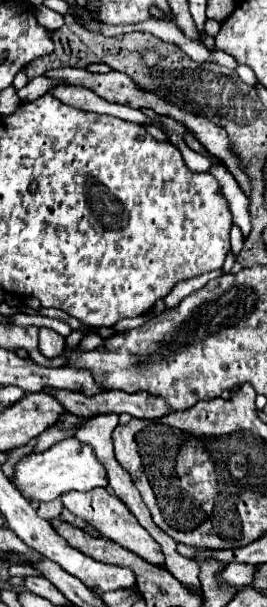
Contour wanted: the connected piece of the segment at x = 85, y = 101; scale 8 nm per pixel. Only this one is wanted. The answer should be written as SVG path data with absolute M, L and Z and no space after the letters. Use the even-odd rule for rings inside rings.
M66 85L66 87L56 87L54 91L50 91L52 95L56 95L56 99L60 99L62 103L74 105L78 109L84 111L94 111L94 113L108 113L112 117L120 117L126 121L150 121L142 111L134 111L130 107L120 107L116 103L108 103L106 99L100 99L98 95L94 95L90 89L86 87L76 87L76 85Z

